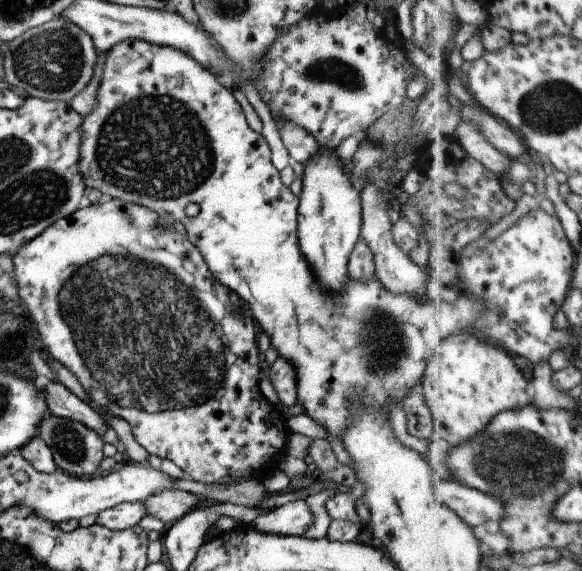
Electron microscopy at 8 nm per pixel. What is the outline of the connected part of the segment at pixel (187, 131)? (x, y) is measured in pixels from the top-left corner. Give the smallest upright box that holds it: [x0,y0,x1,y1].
[78,39,484,440]

